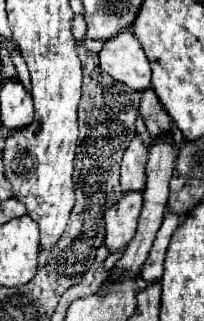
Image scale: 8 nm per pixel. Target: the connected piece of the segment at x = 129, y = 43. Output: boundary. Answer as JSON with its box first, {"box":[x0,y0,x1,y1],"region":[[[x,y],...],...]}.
{"box":[100,30,150,90],"region":[[[124,30],[110,42],[104,42],[100,52],[100,68],[110,74],[116,82],[130,86],[132,90],[146,90],[150,86],[150,64],[130,30]]]}

